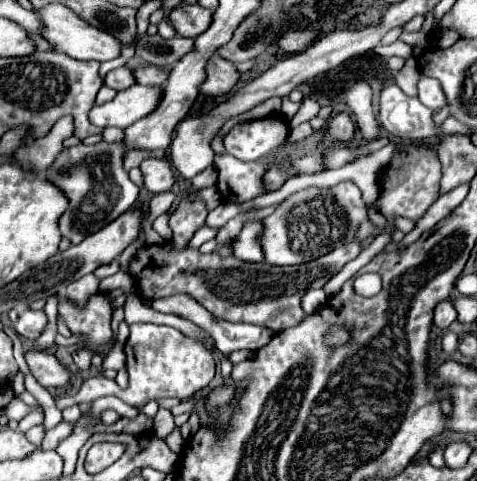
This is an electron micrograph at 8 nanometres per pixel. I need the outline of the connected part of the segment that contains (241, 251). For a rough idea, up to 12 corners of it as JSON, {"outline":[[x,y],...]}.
{"outline":[[247,221],[237,239],[237,255],[243,261],[265,259],[259,237],[263,221]]}

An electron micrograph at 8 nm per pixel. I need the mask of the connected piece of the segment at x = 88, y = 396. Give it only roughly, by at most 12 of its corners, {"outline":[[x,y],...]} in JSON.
{"outline":[[135,323],[129,385],[97,374],[57,407],[115,396],[141,409],[189,399],[215,375],[211,351],[165,325]]}

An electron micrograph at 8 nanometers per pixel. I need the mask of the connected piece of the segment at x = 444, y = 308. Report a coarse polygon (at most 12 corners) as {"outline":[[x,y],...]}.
{"outline":[[449,299],[437,303],[433,323],[439,329],[455,321],[457,313]]}

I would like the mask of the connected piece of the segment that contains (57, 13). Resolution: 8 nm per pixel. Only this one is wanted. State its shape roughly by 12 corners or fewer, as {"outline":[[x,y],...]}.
{"outline":[[69,7],[35,11],[43,37],[73,59],[121,55],[121,41]]}

